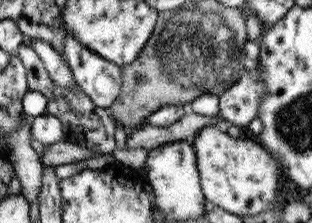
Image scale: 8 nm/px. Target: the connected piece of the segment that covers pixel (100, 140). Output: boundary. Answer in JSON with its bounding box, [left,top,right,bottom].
[17,42,117,156]

